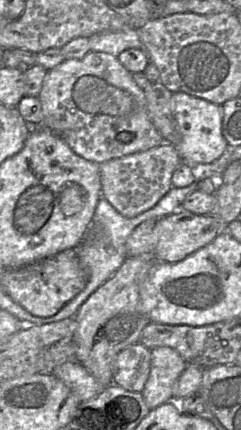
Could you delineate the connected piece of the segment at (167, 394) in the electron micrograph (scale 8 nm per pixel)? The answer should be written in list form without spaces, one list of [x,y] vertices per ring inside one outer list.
[[[170,347],[150,351],[150,374],[142,391],[150,410],[173,400],[173,386],[187,367],[181,355]]]

